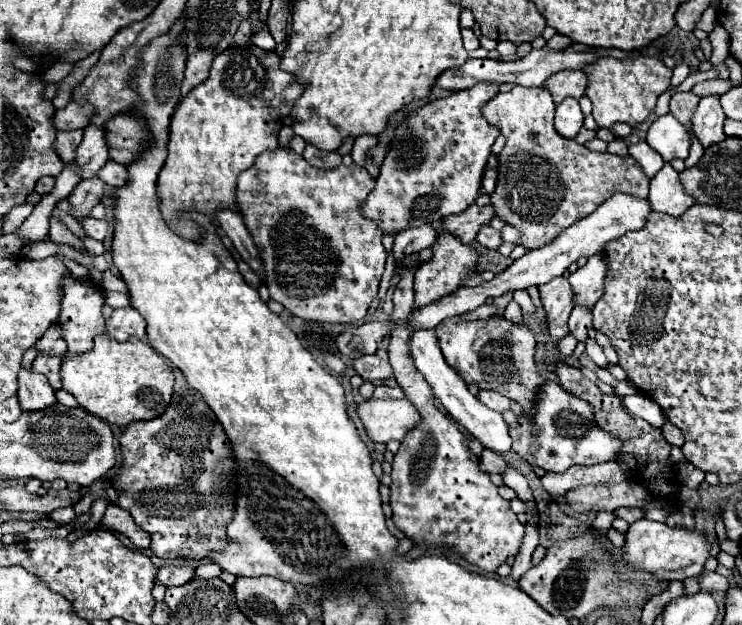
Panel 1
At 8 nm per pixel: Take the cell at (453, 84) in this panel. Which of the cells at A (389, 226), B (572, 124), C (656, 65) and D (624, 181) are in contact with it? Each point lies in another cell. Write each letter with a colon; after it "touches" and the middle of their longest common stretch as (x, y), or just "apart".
A: touches (475, 85)
B: apart
C: touches (588, 63)
D: touches (527, 87)

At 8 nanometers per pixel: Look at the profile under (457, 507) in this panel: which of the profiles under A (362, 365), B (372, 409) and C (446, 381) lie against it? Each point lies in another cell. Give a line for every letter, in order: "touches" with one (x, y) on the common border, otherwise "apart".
A: touches (391, 368)
B: touches (416, 411)
C: touches (418, 369)

